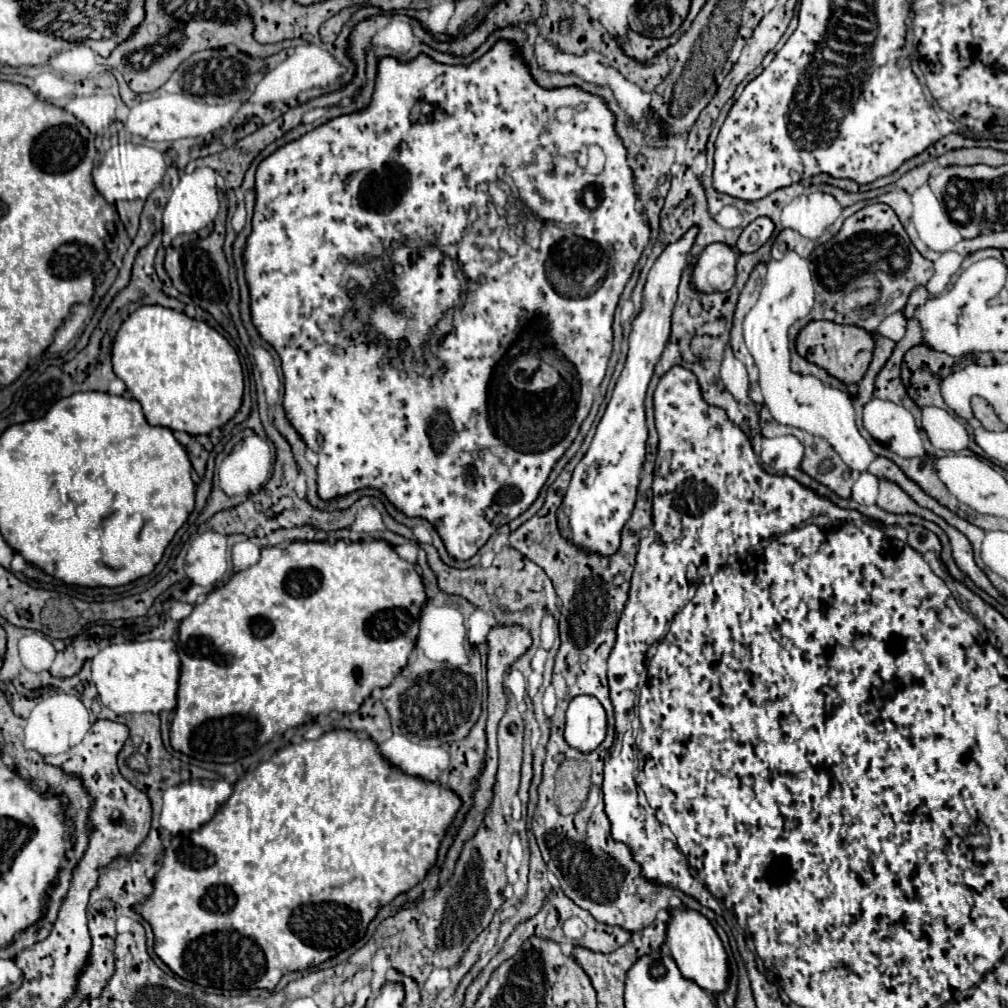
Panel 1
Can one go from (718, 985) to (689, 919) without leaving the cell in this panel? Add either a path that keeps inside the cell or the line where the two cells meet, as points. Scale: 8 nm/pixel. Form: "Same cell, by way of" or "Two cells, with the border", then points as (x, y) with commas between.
Same cell, by way of (719, 983), (707, 967)

